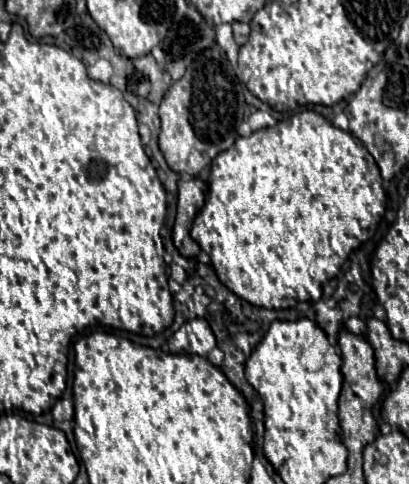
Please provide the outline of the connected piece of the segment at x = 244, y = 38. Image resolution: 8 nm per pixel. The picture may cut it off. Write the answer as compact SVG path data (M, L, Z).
M234 22L232 28L234 28L234 38L236 38L236 44L238 44L238 46L242 46L244 42L248 42L248 34L250 34L248 24L244 24L244 22Z

